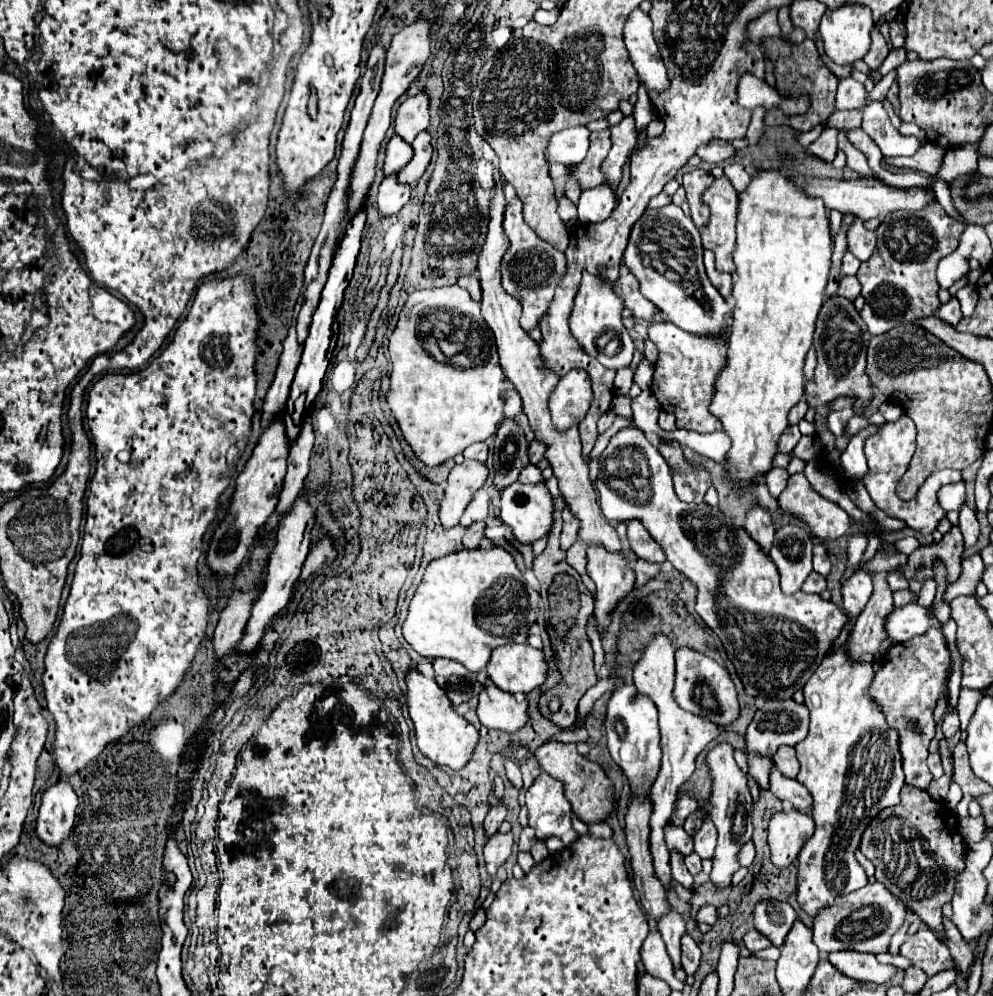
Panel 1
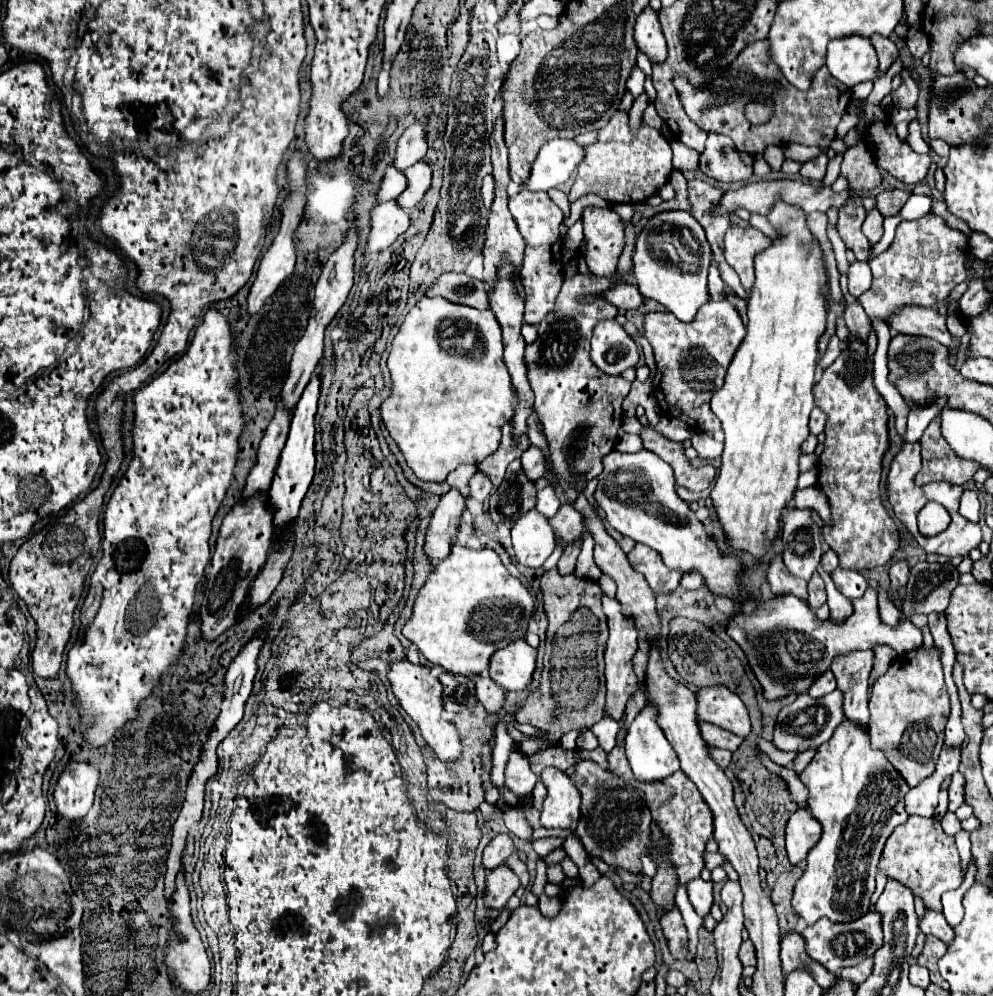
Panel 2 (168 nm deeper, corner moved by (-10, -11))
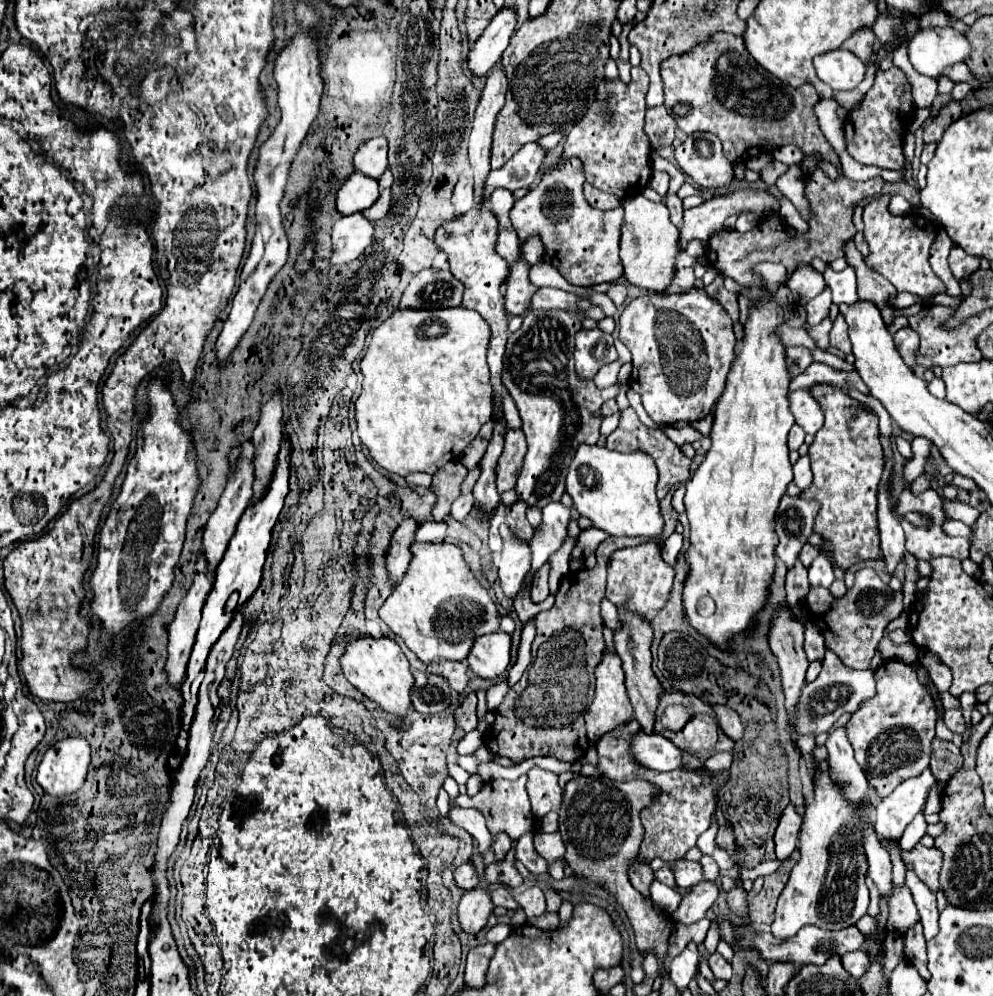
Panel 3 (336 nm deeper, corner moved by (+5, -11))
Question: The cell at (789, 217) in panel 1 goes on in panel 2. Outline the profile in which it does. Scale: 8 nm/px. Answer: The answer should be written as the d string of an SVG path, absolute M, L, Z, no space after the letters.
M778 199L766 217L780 235L778 239L772 239L772 245L760 251L754 259L756 281L746 299L748 333L728 367L724 387L718 389L710 399L712 413L722 421L722 429L726 433L722 465L710 497L720 517L722 529L728 535L728 543L736 549L750 551L754 557L762 557L766 553L770 541L778 533L782 509L796 491L800 475L800 445L810 435L808 417L814 409L812 387L818 361L818 339L824 335L828 319L828 273L824 265L824 253L820 249L820 241L806 227L806 213L800 207L782 203Z

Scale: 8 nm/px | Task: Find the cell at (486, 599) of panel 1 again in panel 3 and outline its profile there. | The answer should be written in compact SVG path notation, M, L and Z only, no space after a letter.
M411 543L413 559L409 563L409 569L405 571L401 583L393 589L389 599L379 609L379 617L389 625L389 629L403 639L403 643L423 661L441 661L441 659L453 659L461 661L467 657L473 639L477 635L491 633L499 629L499 613L495 603L491 601L489 593L473 579L467 563L463 561L461 547L451 543Z

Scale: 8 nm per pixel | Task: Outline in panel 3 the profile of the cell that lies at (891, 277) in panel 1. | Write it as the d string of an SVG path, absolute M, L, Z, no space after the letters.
M881 195L873 199L863 211L865 239L871 249L871 255L865 261L871 269L885 275L897 287L897 291L907 291L917 297L933 297L937 293L945 293L943 281L933 273L929 265L929 247L937 235L937 227L917 213L909 213L905 217L891 215L887 205L889 197Z

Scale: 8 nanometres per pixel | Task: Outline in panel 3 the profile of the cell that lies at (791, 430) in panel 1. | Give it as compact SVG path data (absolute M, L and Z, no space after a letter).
M793 425L789 431L789 449L797 451L803 445L803 439L805 439L805 431L799 425Z

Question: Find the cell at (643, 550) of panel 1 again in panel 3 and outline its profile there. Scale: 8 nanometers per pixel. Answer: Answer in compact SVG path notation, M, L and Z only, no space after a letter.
M641 543L635 547L617 549L607 563L607 599L629 613L653 615L669 599L673 585L673 567L661 559L661 549L653 543Z

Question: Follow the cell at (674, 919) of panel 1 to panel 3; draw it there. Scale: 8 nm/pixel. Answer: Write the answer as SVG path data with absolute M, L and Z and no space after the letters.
M715 753L713 757L709 757L705 761L705 767L709 771L725 771L731 767L731 761L733 761L733 755L731 753Z

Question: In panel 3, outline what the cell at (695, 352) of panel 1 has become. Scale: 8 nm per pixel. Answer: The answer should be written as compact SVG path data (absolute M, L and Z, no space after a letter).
M697 287L675 295L645 293L633 299L619 317L619 339L633 357L629 387L641 395L651 419L667 423L699 421L711 411L725 389L737 343L729 313Z

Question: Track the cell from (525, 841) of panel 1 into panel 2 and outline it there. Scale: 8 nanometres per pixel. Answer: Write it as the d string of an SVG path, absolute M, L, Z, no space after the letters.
M538 859L536 861L536 877L534 877L534 883L532 883L532 891L536 895L540 895L544 891L544 885L546 885L546 863L544 863L544 859Z

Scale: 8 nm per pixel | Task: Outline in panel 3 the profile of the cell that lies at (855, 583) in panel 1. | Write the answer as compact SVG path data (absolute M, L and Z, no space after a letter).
M819 555L809 567L809 583L811 583L811 587L831 587L833 581L835 581L835 575L833 575L831 561L827 557Z

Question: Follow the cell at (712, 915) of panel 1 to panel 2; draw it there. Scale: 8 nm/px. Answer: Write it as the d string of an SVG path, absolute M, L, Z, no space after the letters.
M698 877L692 883L688 883L686 889L688 889L688 897L692 901L692 907L704 919L710 913L710 907L712 907L712 883L710 881L702 881Z

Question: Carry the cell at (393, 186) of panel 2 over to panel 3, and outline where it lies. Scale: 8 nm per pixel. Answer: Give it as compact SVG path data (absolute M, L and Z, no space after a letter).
M351 173L339 187L335 205L341 215L351 215L357 211L365 211L377 201L379 185L375 179L369 179L361 173Z

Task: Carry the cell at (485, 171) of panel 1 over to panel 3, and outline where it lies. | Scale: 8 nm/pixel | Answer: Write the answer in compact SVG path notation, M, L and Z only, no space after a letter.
M459 177L457 185L453 189L451 201L453 201L457 215L463 215L473 207L473 203L475 203L473 201L473 177Z

